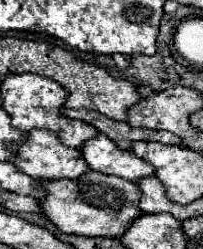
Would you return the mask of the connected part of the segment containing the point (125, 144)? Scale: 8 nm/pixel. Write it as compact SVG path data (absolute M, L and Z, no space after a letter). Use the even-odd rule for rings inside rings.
M63 108L61 110L63 116L67 118L73 118L73 120L83 120L91 126L95 126L99 132L103 132L105 136L109 136L113 142L117 142L123 150L129 150L131 144L135 140L147 140L147 142L161 142L161 144L181 144L181 140L171 134L171 132L163 132L163 130L143 130L143 128L131 128L127 122L117 122L117 120L111 120L99 112L93 112L93 110L85 110L85 108L79 108L79 110L69 110L69 108Z

